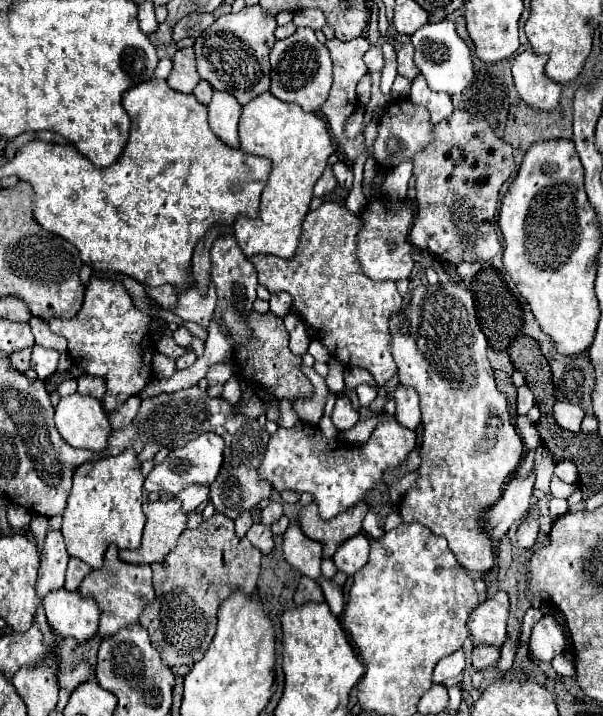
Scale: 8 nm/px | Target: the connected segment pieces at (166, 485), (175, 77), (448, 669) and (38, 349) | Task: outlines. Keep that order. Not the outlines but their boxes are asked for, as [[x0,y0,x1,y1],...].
[[144,433,224,495],[168,47,200,93],[434,649,464,683],[32,345,60,379]]

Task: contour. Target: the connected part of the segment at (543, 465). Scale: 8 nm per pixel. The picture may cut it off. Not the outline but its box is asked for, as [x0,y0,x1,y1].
[534,445,554,493]

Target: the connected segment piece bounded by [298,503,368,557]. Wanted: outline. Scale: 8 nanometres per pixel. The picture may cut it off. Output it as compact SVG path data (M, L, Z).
M314 503L302 507L298 515L300 529L314 541L318 541L324 547L324 557L332 557L336 549L350 537L362 531L362 521L368 511L366 503L360 503L354 509L348 509L346 513L340 513L334 519L320 519L318 507Z

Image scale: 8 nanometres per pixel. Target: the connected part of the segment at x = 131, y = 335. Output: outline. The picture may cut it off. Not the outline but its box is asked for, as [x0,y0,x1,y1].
[50,279,156,429]

